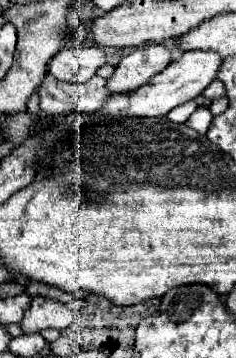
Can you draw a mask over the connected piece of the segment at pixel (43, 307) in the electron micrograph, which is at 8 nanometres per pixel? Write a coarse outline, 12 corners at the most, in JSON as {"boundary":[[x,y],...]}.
{"boundary":[[35,296],[25,334],[67,328],[77,320],[67,304]]}

